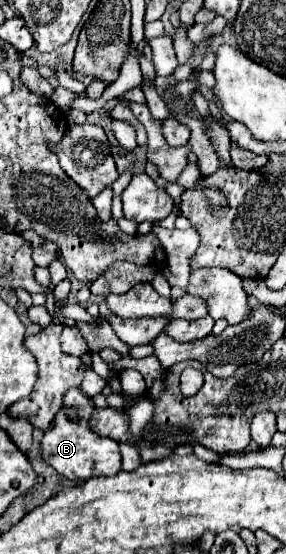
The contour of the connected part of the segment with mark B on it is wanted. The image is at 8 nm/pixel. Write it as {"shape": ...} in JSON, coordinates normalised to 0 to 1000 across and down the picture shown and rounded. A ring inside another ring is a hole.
{"shape":[[[273,697],[245,700],[224,711],[224,736],[196,747],[196,769],[182,776],[168,776],[147,791],[147,827],[224,863],[238,866],[308,866],[308,863],[336,859],[395,859],[427,848],[427,823],[420,823],[420,801],[406,794],[385,794],[371,787],[343,787],[329,783],[329,776],[315,773],[315,751],[329,744],[329,726],[315,715],[301,715]],[[238,740],[266,740],[280,758],[259,762],[238,755]]]}

